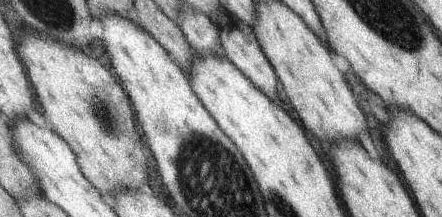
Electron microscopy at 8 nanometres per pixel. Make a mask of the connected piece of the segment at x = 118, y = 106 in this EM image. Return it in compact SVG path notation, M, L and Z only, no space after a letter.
M41 35L25 37L16 45L29 82L38 103L39 111L50 121L56 132L74 152L82 175L108 200L118 188L138 190L146 182L146 151L143 136L136 128L135 111L124 88L114 75L95 56L79 48L73 48L57 39Z

